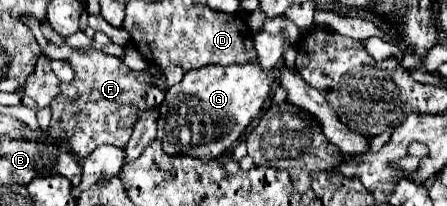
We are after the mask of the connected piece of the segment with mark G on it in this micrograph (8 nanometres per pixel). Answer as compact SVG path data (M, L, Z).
M257 64L203 66L191 70L179 84L167 90L165 102L159 106L157 140L171 156L195 156L209 162L229 152L245 128L265 110L273 82L273 72L263 72Z

